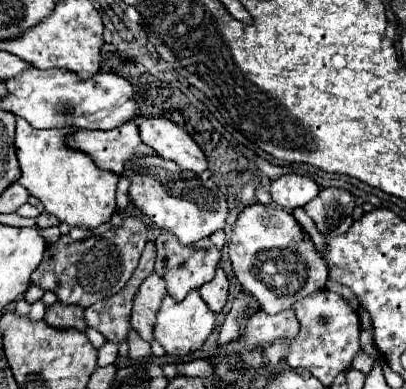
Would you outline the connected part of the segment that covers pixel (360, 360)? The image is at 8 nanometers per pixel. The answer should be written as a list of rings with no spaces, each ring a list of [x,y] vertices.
[[[359,351],[359,355],[355,357],[355,363],[353,363],[353,369],[361,371],[361,373],[371,373],[373,363],[375,363],[375,359],[371,359],[371,355],[367,355],[365,351]]]

